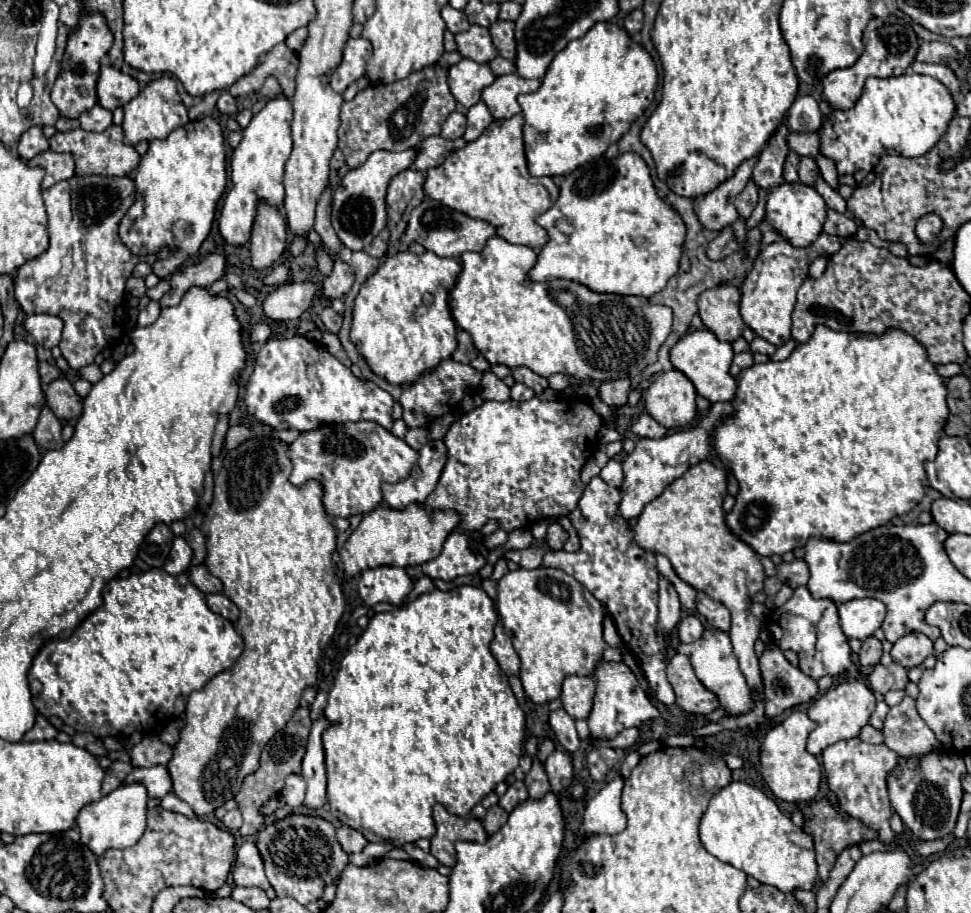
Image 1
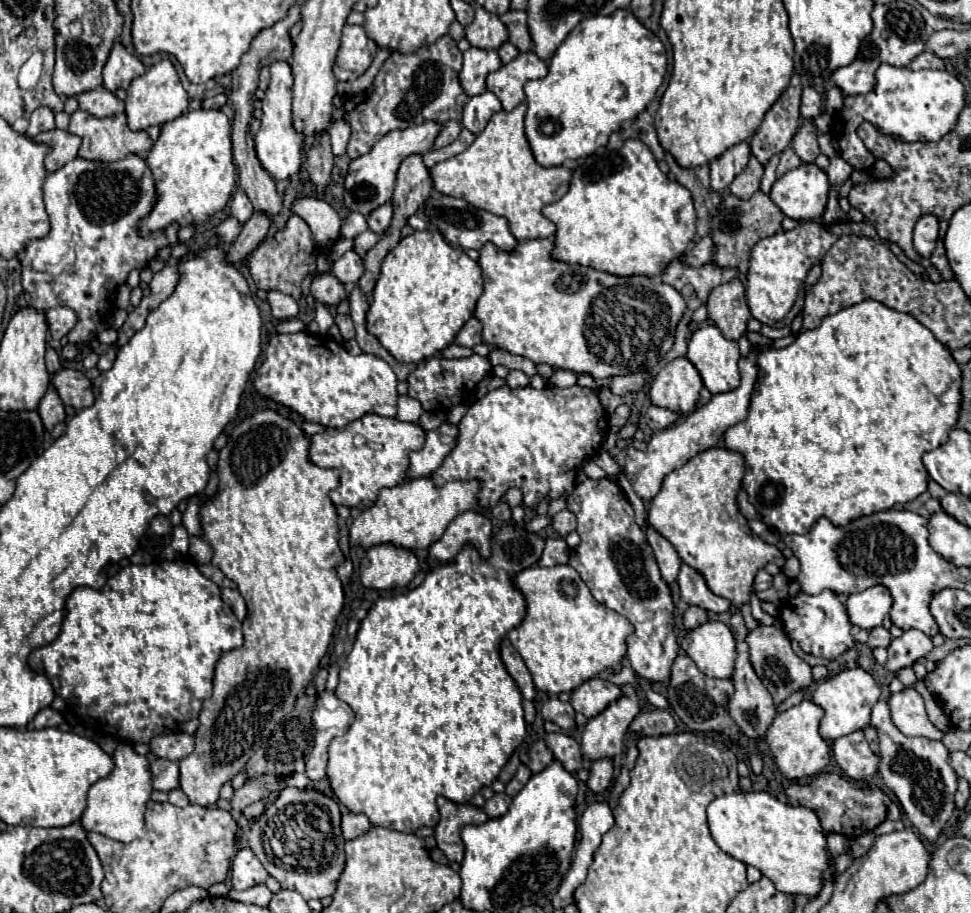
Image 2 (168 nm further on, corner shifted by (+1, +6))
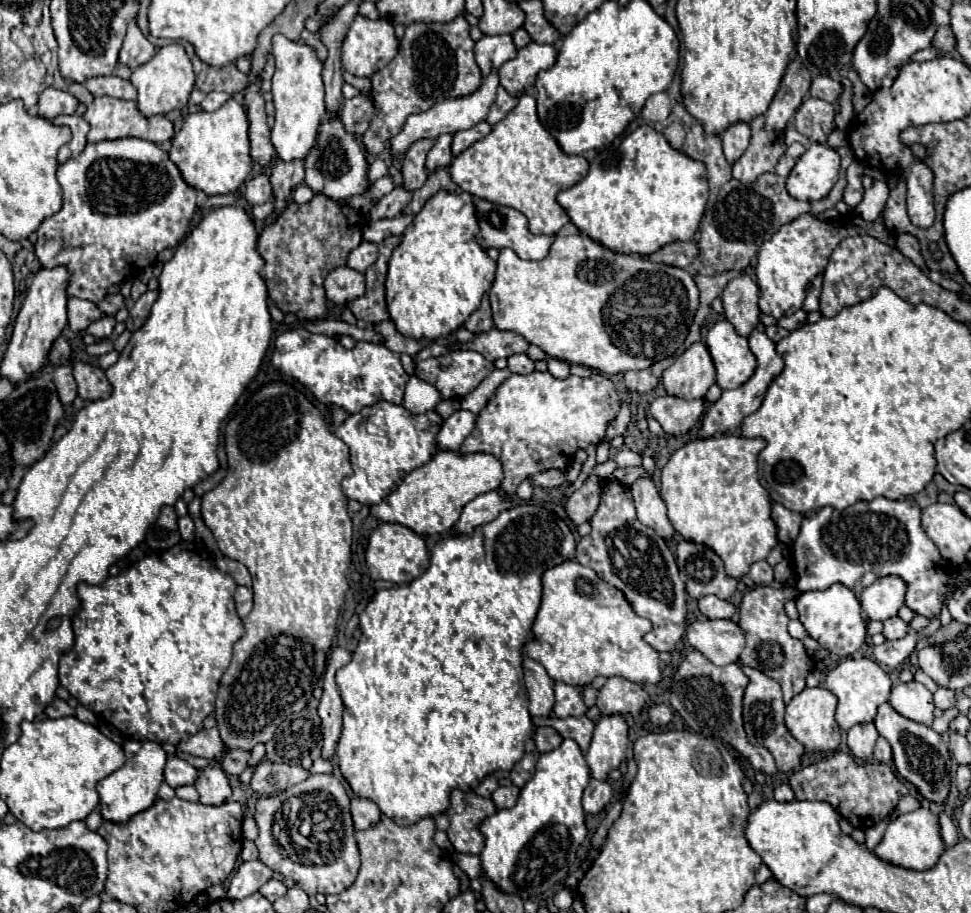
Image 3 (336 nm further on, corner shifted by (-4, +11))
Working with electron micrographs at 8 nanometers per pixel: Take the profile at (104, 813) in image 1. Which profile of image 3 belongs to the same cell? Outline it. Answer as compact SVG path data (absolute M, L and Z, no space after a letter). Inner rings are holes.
M127 740L123 744L125 752L125 766L97 782L97 792L99 792L99 814L103 820L113 822L113 824L127 824L135 814L147 810L155 798L157 790L163 782L163 768L167 762L167 754L157 742L149 740Z

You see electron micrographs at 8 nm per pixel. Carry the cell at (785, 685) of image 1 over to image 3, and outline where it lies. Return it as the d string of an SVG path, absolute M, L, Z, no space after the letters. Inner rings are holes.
M757 586L753 590L747 590L739 608L739 626L745 632L745 650L739 656L739 662L751 668L761 670L769 678L777 680L783 688L783 700L785 704L791 702L793 696L797 696L805 688L805 678L813 668L813 660L807 656L801 640L795 640L787 632L787 614L783 610L785 600L795 598L799 592L795 588L783 586L783 588L771 588L771 586Z

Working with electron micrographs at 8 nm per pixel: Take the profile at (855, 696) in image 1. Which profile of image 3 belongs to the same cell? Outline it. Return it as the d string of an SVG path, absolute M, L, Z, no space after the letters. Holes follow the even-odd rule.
M847 658L843 662L837 664L837 668L833 668L827 674L825 680L825 688L829 692L833 692L839 700L837 704L837 712L835 712L835 720L841 726L841 730L851 730L857 724L865 724L865 722L873 722L879 704L887 702L889 698L889 690L891 690L891 680L889 676L881 670L881 666L869 658Z

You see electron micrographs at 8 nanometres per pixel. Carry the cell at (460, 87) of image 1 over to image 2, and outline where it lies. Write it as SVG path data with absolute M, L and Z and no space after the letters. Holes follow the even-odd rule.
M470 47L464 53L464 67L460 71L460 83L464 91L474 97L486 91L486 75L500 69L500 57L496 49Z

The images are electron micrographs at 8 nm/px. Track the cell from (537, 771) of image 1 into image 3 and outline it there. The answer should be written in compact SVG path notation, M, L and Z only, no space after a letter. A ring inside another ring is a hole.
M541 726L541 728L537 728L537 732L535 732L535 746L537 746L537 750L539 750L541 754L559 748L561 742L563 742L563 738L561 738L553 728L549 728L549 726Z

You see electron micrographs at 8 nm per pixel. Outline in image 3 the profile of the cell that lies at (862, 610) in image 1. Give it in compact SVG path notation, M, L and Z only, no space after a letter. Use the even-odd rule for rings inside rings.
M883 576L877 578L871 586L867 586L861 594L859 594L859 602L863 608L863 614L867 616L867 620L887 620L891 616L897 616L897 610L903 606L905 602L905 584L903 580L899 580L897 576Z

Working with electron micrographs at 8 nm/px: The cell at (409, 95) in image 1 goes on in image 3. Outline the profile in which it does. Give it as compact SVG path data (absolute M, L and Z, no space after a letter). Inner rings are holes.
M463 16L455 18L447 24L411 24L405 28L405 36L399 42L397 56L379 72L371 76L371 96L375 104L373 120L367 128L367 132L361 138L361 144L365 146L365 152L371 156L381 156L385 150L385 142L399 132L403 126L403 120L409 114L429 110L437 102L445 102L449 98L463 98L471 96L481 86L481 72L473 58L473 40L469 36L469 24Z

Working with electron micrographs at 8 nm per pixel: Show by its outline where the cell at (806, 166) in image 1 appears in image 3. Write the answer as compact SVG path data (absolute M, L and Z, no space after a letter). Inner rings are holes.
M807 98L797 110L793 126L797 132L805 134L811 140L811 144L825 144L827 136L833 132L833 114L833 104Z

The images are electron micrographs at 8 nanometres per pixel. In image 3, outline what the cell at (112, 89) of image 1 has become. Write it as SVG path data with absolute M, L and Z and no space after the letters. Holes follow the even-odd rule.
M131 20L127 26L123 48L119 52L119 64L135 70L135 68L147 64L153 58L153 54L155 54L155 46L143 36L143 32L137 28L135 20Z

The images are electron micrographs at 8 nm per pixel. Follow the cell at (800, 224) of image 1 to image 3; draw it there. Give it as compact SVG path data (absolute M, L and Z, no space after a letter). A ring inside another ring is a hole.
M813 144L787 176L787 192L797 200L823 200L837 182L839 154L825 144Z

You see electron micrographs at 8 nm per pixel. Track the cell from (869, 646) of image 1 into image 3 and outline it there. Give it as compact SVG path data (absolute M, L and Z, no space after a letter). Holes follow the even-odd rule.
M893 616L893 618L889 618L889 620L883 622L883 636L887 640L903 638L907 634L907 630L909 630L909 626L901 618L897 618L897 616Z

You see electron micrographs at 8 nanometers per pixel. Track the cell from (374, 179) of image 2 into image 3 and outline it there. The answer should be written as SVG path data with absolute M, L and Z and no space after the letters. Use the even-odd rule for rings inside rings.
M491 72L487 78L483 78L483 82L481 82L481 86L479 86L479 90L477 90L475 94L465 96L465 98L449 98L449 100L445 100L445 102L441 102L441 104L435 104L435 106L429 108L427 112L411 114L411 116L405 120L401 132L389 140L389 144L391 144L391 150L389 150L389 152L391 152L391 158L393 158L393 160L395 160L395 158L403 160L407 148L409 148L413 142L417 142L417 140L423 140L423 138L435 140L439 134L445 134L445 132L455 134L455 132L459 132L459 130L467 130L467 128L475 126L477 122L485 120L485 118L487 118L487 112L489 112L489 108L491 108L491 104L493 104L493 100L495 100L495 90L497 90L497 86L499 86L497 72Z

